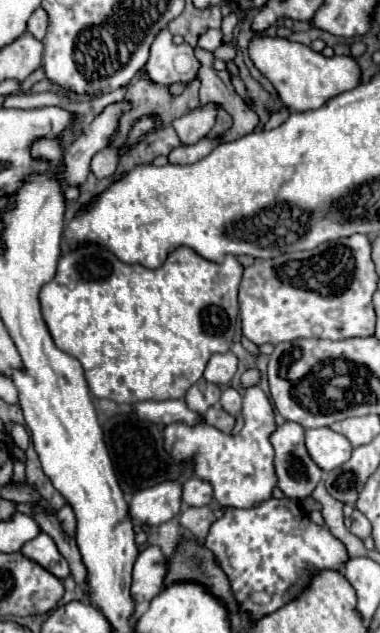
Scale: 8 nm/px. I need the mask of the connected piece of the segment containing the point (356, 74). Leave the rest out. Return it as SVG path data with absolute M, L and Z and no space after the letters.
M257 36L249 44L249 54L253 64L271 80L281 102L295 112L309 112L321 108L329 98L353 90L361 84L361 70L351 56L331 56L325 58L313 52L309 46L289 42L287 38Z

